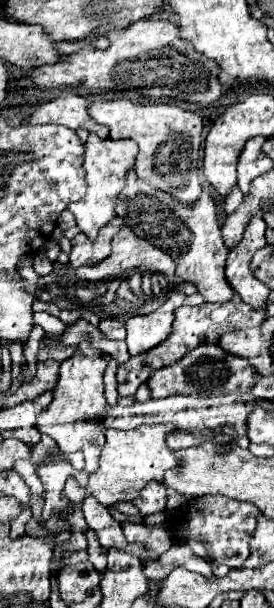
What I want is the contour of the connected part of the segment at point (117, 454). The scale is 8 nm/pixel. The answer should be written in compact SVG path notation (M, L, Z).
M153 424L153 426L139 426L133 430L105 430L105 444L101 448L101 462L97 472L89 476L87 492L77 488L77 482L71 478L65 496L96 496L100 503L109 507L119 502L129 502L139 496L139 490L149 480L163 480L163 472L177 466L175 456L165 444L165 434L169 432L169 424Z

